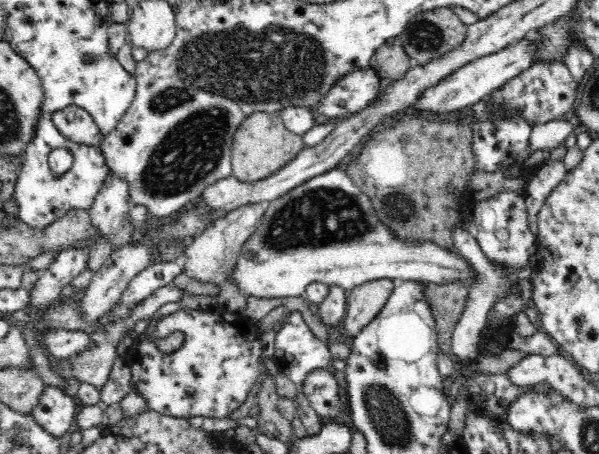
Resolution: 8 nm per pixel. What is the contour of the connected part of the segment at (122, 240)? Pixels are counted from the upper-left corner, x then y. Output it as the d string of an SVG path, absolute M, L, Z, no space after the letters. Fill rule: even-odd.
M107 175L88 215L92 224L96 224L100 233L104 233L104 237L112 241L116 249L133 243L137 235L128 208L130 202L126 181Z

